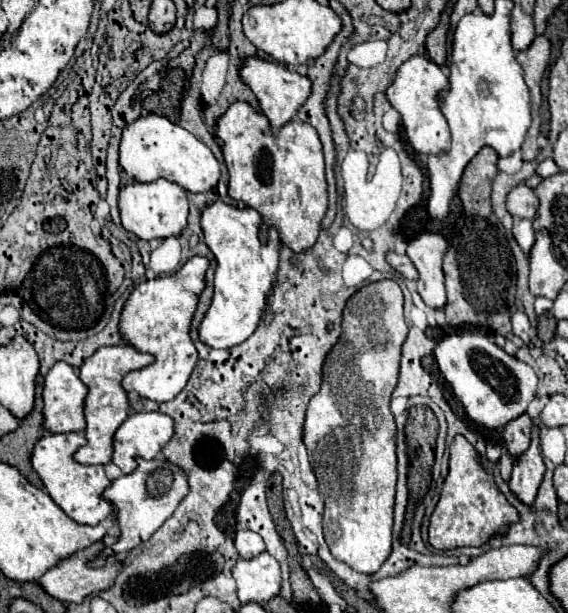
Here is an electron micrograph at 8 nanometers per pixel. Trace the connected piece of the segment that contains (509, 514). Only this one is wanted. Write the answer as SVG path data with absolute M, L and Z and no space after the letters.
M454 436L450 444L450 466L444 480L440 500L430 516L428 542L436 550L454 550L460 546L484 546L502 526L514 524L520 520L518 510L506 500L498 490L496 480L488 474L482 464L476 448L464 438Z

